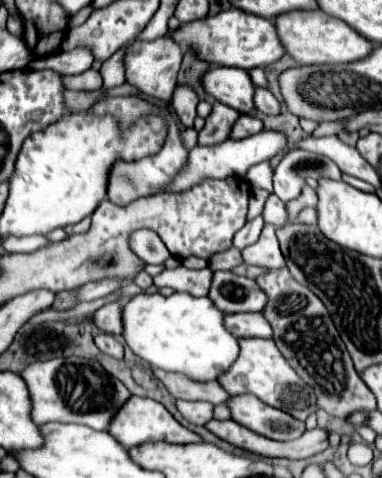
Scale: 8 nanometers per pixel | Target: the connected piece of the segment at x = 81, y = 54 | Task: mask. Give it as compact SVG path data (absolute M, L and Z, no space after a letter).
M77 45L75 49L71 49L67 53L57 53L57 55L35 59L29 67L31 69L55 69L61 75L79 75L79 73L91 69L93 61L95 61L93 51L85 45Z

